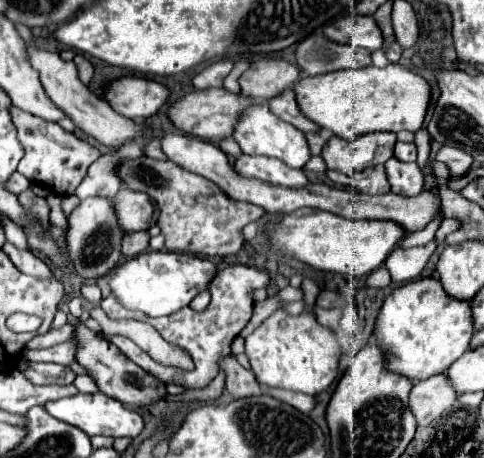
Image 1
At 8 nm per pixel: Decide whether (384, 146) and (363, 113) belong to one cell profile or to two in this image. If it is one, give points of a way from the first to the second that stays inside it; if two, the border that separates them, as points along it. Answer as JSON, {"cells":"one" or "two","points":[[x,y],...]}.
{"cells":"two","points":[[330,135],[341,136],[343,139],[348,140],[356,140],[358,136],[366,135],[370,132],[376,133],[379,131],[388,131],[397,133]]}

